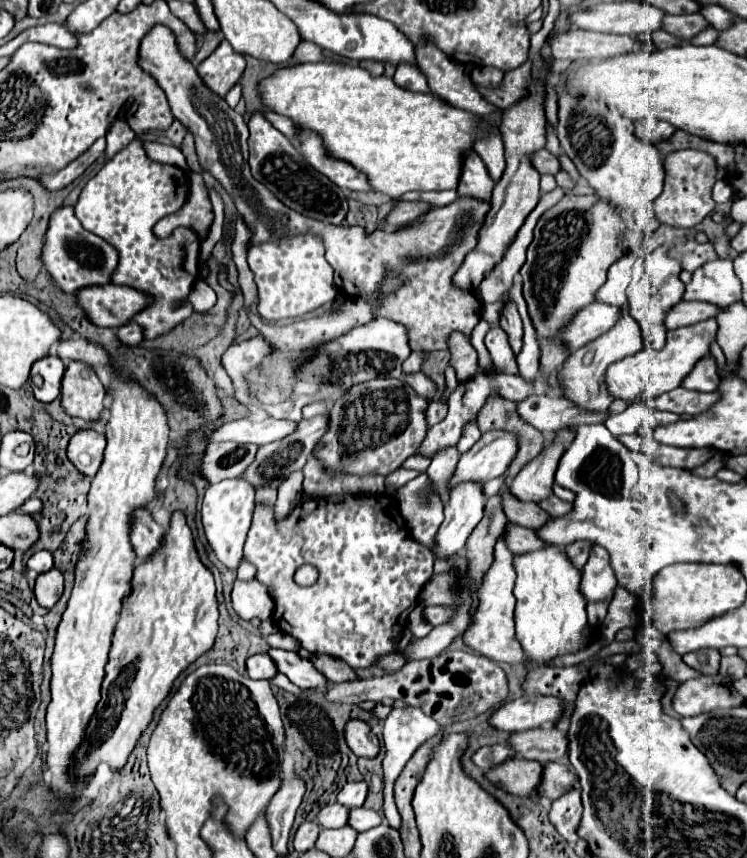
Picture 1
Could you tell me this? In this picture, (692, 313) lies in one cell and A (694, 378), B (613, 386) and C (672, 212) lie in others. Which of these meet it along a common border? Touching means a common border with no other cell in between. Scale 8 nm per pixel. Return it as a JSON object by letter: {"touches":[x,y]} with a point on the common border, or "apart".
{"A":"apart","B":{"touches":[690,324]},"C":"apart"}

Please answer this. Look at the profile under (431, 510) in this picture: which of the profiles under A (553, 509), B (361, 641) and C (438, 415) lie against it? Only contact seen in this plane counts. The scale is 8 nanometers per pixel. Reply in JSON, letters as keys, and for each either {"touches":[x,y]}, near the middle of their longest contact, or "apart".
{"A":"apart","B":{"touches":[407,528]},"C":"apart"}

